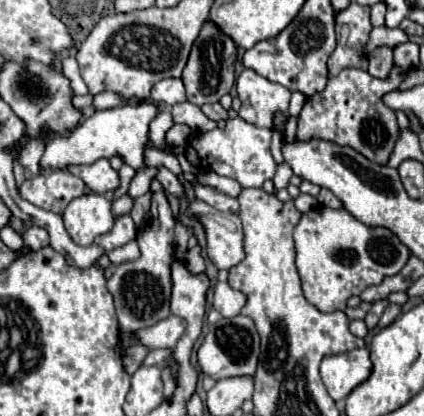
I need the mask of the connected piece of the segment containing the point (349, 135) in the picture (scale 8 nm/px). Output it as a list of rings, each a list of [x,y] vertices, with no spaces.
[[[393,67],[389,79],[371,77],[361,69],[343,69],[337,77],[331,77],[321,93],[307,99],[297,121],[297,139],[323,139],[337,145],[349,145],[373,163],[385,165],[399,137],[399,125],[393,109],[383,103],[383,95],[395,91],[403,81],[405,71]]]

